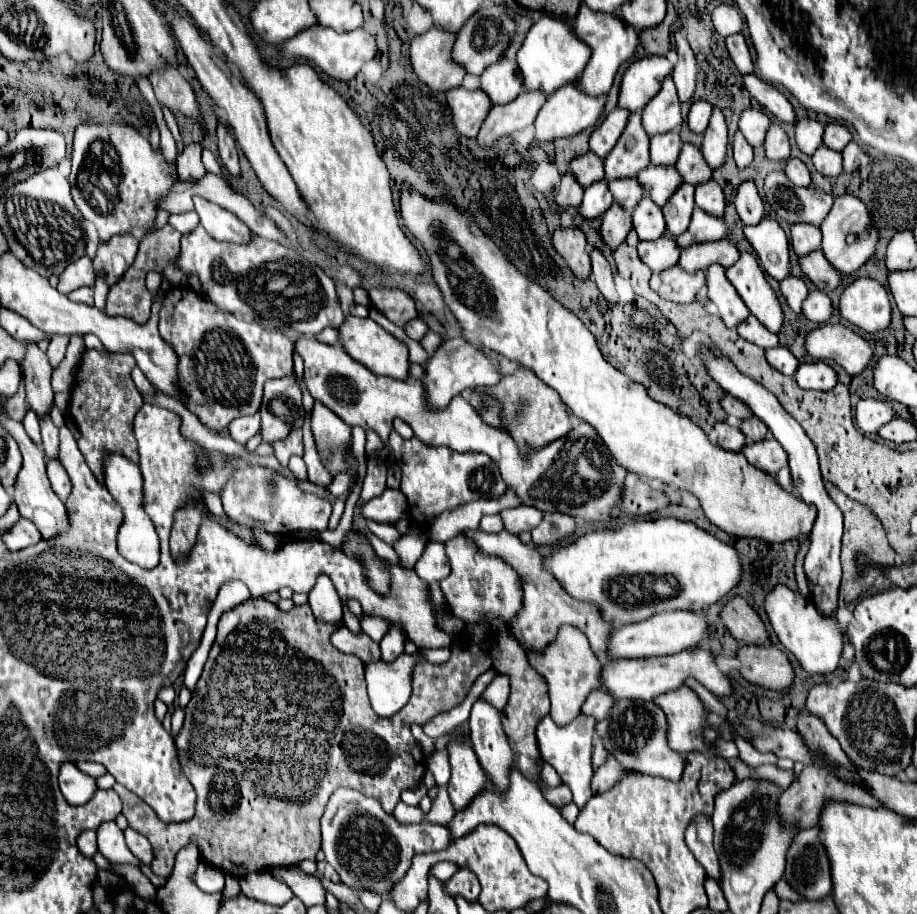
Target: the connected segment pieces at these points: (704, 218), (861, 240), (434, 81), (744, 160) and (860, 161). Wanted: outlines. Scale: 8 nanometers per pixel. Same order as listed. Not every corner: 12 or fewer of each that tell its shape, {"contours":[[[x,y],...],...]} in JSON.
{"contours":[[[692,213],[688,229],[674,237],[680,249],[726,237],[724,219]],[[854,195],[834,199],[820,225],[824,257],[852,275],[878,229]],[[438,27],[414,37],[410,63],[432,91],[462,85],[456,37]],[[740,131],[734,133],[732,153],[738,169],[752,163],[754,149]],[[854,141],[842,151],[842,167],[852,173],[870,163]]]}

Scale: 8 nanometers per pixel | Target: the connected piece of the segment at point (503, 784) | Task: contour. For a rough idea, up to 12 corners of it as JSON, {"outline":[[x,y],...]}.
{"outline":[[478,699],[470,713],[472,749],[504,793],[514,753],[500,711]]}

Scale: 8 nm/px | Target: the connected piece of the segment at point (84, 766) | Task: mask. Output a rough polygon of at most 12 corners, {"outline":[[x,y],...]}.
{"outline":[[74,763],[82,773],[98,779],[106,773],[100,763]]}

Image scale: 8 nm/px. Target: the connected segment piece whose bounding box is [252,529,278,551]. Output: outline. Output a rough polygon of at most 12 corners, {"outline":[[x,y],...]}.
{"outline":[[252,529],[260,547],[272,551],[278,547],[274,535],[264,533],[260,529]]}

